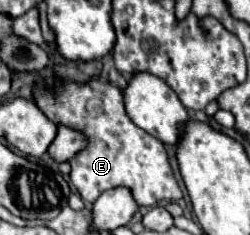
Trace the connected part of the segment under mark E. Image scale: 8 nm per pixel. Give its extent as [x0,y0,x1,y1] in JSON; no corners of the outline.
[34,81,182,207]

